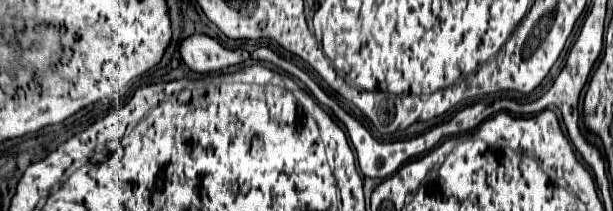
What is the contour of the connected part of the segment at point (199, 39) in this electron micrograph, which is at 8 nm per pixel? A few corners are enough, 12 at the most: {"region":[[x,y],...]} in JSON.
{"region":[[206,35],[180,42],[194,72],[216,72],[248,60]]}

